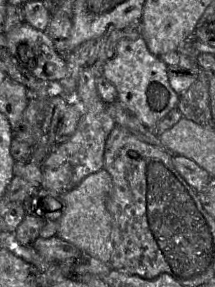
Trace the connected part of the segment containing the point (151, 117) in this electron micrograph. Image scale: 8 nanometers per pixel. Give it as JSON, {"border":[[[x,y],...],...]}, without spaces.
{"border":[[[140,37],[119,41],[113,58],[103,65],[101,74],[116,88],[119,104],[151,130],[172,109],[177,108],[179,102],[179,94],[170,85],[167,67],[149,51],[146,42]]]}

